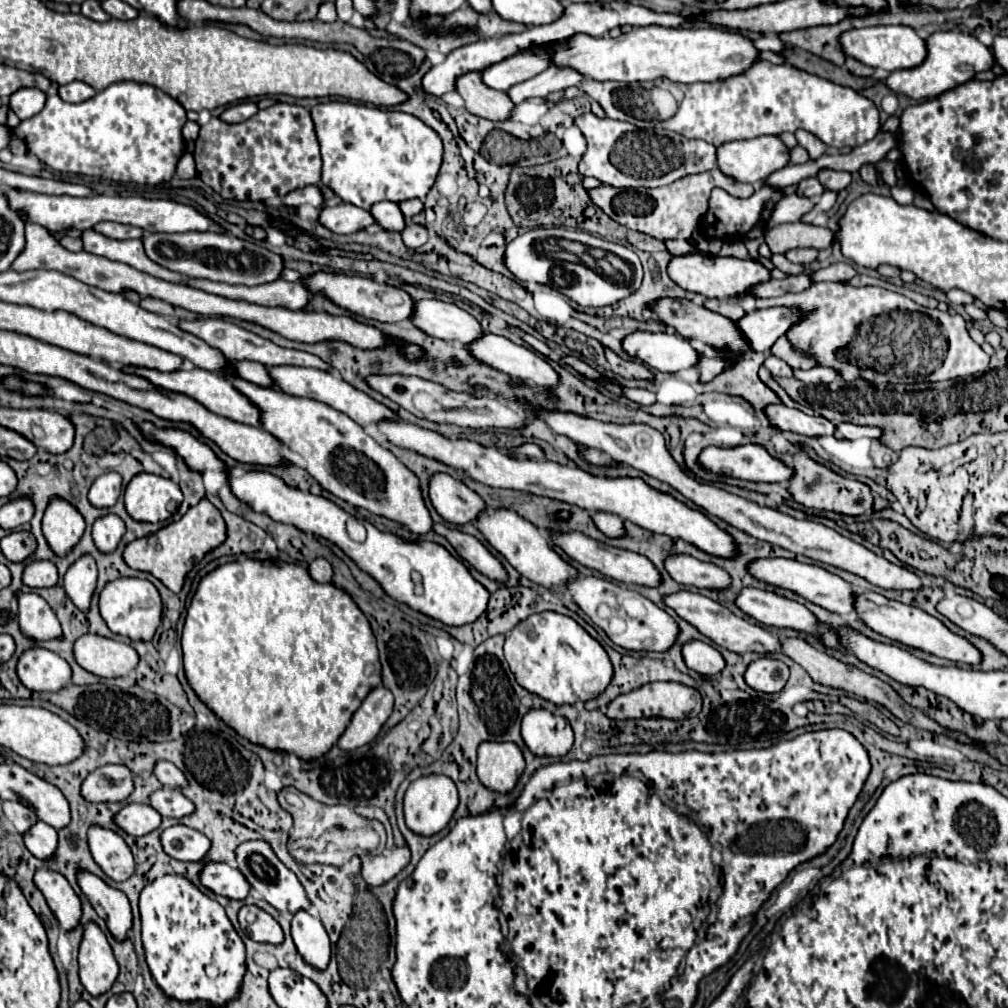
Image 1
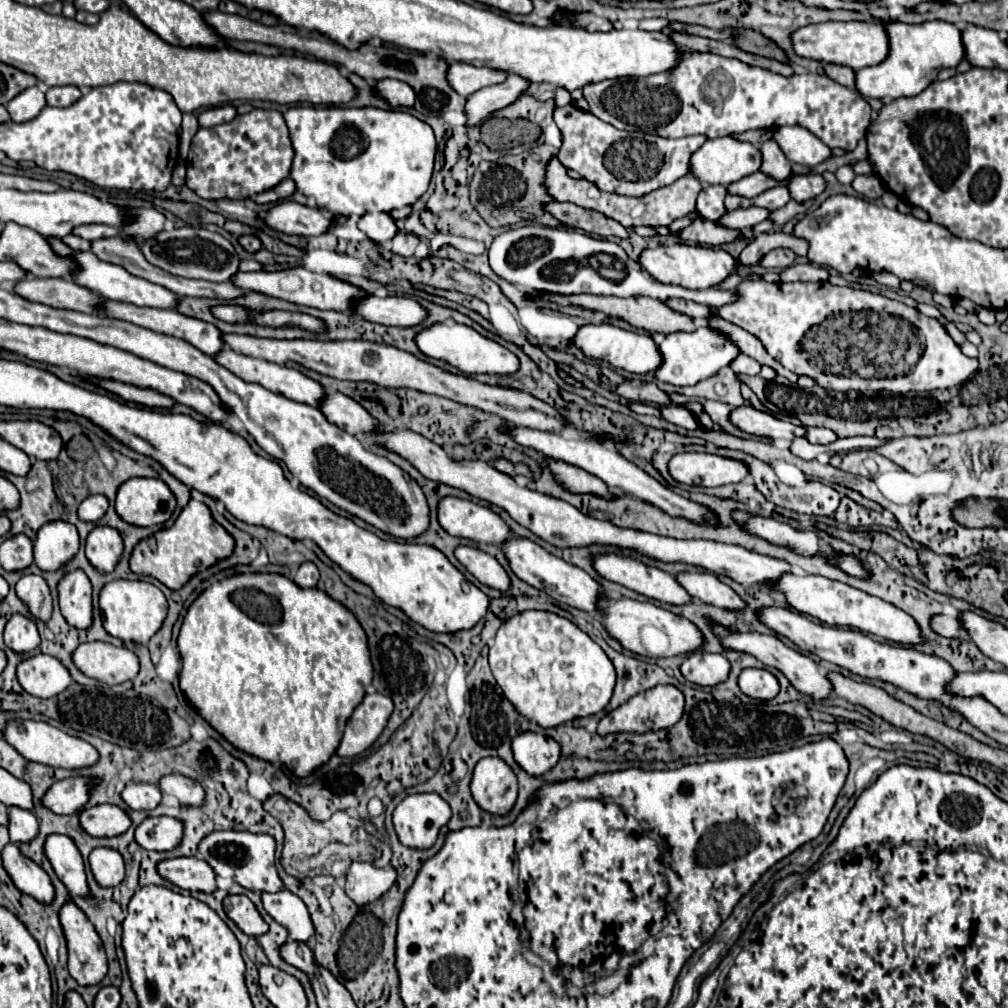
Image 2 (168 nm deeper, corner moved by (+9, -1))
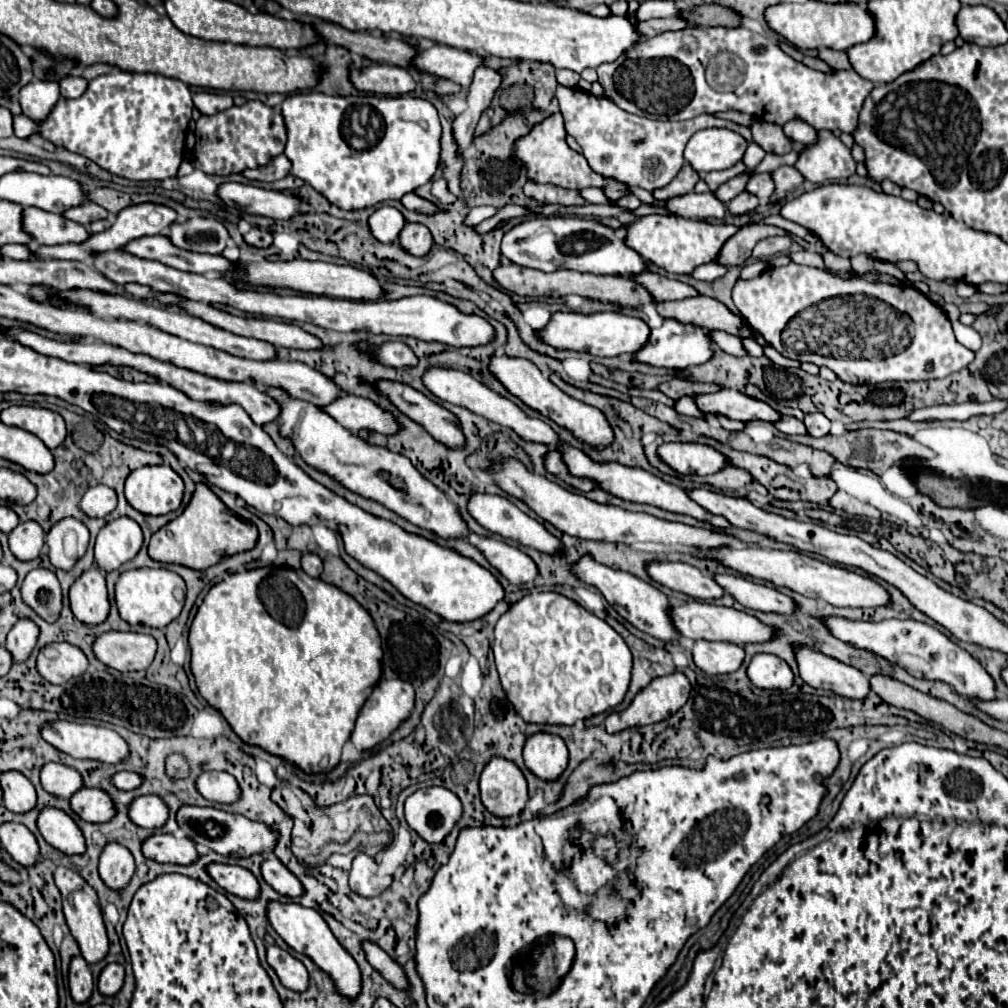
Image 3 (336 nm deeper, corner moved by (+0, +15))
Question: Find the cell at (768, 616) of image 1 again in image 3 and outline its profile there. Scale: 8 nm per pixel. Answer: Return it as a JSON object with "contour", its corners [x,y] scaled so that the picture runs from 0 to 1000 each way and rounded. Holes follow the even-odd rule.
{"contour":[[[820,611],[816,613],[816,619],[822,625],[822,629],[828,631],[830,635],[844,639],[846,643],[866,647],[868,651],[874,651],[884,659],[898,663],[908,673],[934,675],[941,679],[951,690],[961,694],[973,694],[973,696],[989,694],[987,675],[981,671],[981,667],[959,645],[943,637],[938,629],[934,629],[926,621],[920,621],[910,615],[856,617],[856,615],[842,615],[834,611]]]}

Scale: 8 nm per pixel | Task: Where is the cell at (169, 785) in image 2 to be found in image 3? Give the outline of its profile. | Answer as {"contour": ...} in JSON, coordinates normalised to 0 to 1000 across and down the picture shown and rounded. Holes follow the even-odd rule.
{"contour":[[[201,766],[193,778],[199,790],[207,796],[229,798],[237,792],[237,778],[225,766]]]}

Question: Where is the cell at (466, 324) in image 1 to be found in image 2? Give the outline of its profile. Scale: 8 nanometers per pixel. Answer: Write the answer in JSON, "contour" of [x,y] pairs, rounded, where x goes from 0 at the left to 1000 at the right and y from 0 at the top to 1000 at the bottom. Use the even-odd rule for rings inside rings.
{"contour":[[[361,294],[357,306],[349,310],[365,319],[383,321],[383,323],[413,323],[421,319],[423,308],[409,296],[403,294]]]}

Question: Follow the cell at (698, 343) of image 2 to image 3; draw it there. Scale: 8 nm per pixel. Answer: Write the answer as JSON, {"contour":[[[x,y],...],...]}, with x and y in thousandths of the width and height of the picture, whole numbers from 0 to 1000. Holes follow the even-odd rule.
{"contour":[[[662,315],[656,325],[646,327],[644,341],[636,349],[632,349],[630,355],[634,359],[646,361],[646,363],[658,363],[658,365],[666,365],[666,367],[682,367],[684,363],[699,361],[701,357],[705,357],[707,343],[709,341],[707,341],[705,329],[701,325],[695,325],[689,321],[678,321],[678,319],[672,319],[668,315]]]}

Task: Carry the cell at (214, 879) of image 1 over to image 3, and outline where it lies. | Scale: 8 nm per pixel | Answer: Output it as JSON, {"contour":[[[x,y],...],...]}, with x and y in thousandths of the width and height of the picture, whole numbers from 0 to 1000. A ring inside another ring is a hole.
{"contour":[[[154,827],[142,837],[142,845],[146,851],[154,855],[170,855],[188,859],[197,853],[197,845],[193,841],[193,835],[186,829],[174,829],[174,827]]]}

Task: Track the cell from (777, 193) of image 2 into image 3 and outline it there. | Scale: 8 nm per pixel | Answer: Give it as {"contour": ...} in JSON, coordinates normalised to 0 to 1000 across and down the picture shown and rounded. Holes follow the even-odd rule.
{"contour":[[[749,173],[741,183],[741,190],[747,190],[751,196],[765,196],[769,192],[769,181],[765,173]]]}

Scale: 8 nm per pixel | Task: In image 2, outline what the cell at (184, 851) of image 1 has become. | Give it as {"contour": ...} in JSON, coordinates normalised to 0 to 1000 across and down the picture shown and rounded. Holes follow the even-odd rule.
{"contour":[[[147,810],[133,823],[133,833],[145,843],[167,845],[179,837],[181,817],[169,810]]]}

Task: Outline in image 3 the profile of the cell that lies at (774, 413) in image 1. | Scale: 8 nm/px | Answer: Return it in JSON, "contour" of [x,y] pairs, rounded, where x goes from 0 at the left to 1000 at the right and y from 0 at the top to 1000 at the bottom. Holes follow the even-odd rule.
{"contour":[[[715,385],[709,391],[689,393],[689,399],[695,409],[717,411],[725,417],[735,417],[735,419],[761,417],[767,421],[777,417],[777,413],[771,407],[767,407],[761,399],[745,395],[739,389],[729,387],[729,385]]]}

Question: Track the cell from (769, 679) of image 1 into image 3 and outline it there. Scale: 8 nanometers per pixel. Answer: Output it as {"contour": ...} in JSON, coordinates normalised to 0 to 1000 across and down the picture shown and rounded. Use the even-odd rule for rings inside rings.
{"contour":[[[749,649],[741,663],[741,671],[751,683],[761,685],[781,685],[787,679],[785,663],[767,649]]]}

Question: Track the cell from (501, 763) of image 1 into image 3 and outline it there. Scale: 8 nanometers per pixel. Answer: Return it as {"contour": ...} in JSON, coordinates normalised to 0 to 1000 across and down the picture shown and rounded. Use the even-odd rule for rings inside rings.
{"contour":[[[491,750],[483,756],[475,782],[481,802],[491,810],[513,810],[523,798],[523,774],[503,752]]]}

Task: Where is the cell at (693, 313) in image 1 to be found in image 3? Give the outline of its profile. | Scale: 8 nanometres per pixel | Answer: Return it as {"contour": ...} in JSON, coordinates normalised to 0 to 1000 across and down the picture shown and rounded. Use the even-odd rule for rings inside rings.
{"contour":[[[497,262],[497,266],[493,266],[493,270],[489,270],[491,278],[495,280],[495,284],[503,290],[511,290],[515,294],[563,294],[563,292],[574,292],[580,296],[590,296],[590,298],[600,298],[600,300],[610,300],[616,304],[638,304],[638,302],[650,302],[650,296],[644,292],[644,288],[640,288],[636,282],[632,282],[626,276],[618,276],[618,274],[590,274],[590,272],[576,272],[570,268],[553,268],[553,270],[537,270],[537,268],[529,268],[529,266],[519,266],[513,262]]]}

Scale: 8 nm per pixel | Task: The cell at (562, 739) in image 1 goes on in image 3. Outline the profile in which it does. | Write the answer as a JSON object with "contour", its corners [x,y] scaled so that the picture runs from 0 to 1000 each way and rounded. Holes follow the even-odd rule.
{"contour":[[[533,726],[527,728],[519,742],[521,760],[539,774],[551,774],[563,760],[563,740],[557,730]]]}

